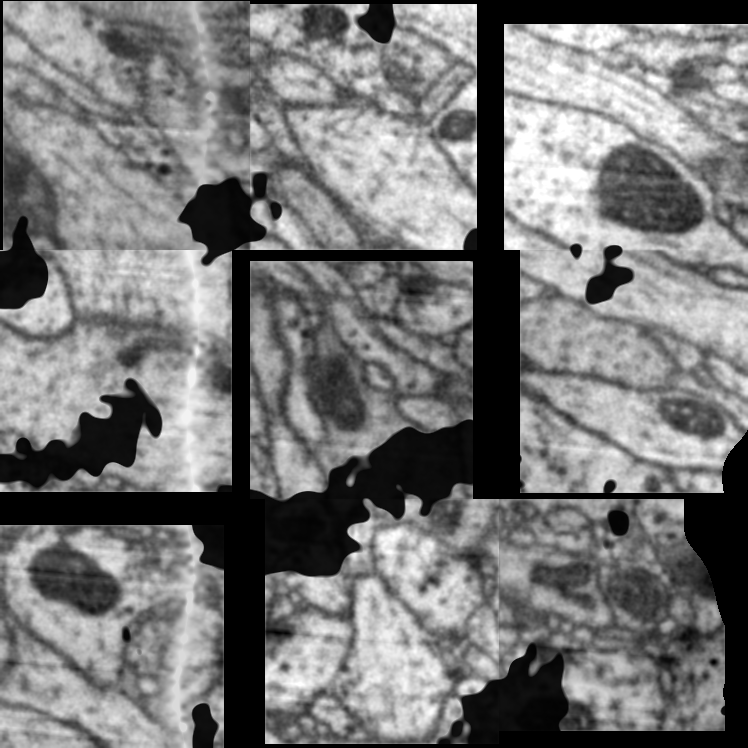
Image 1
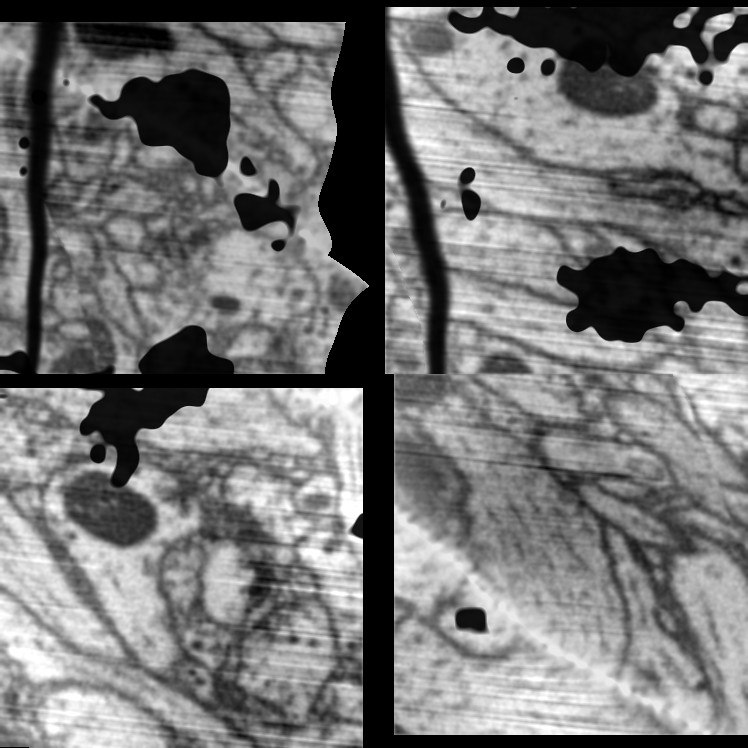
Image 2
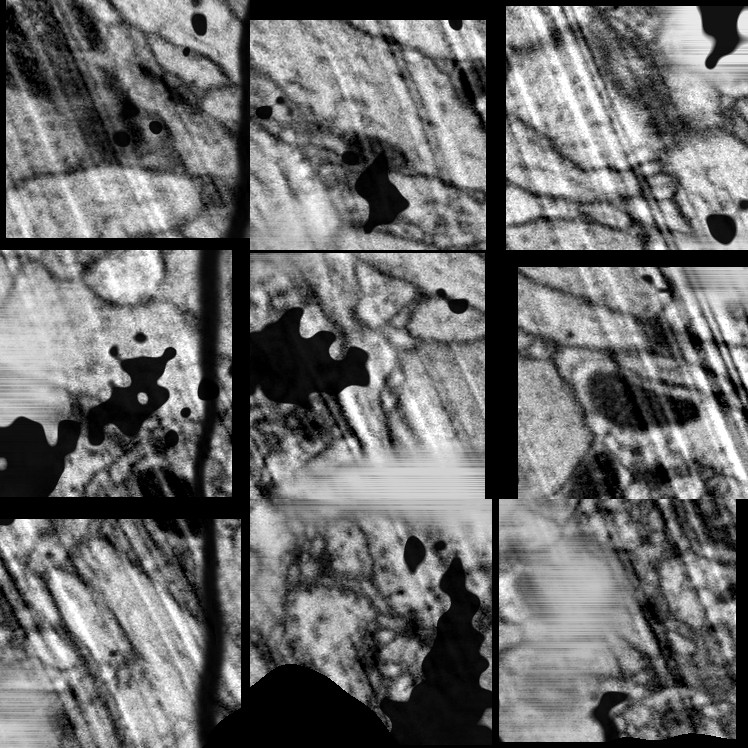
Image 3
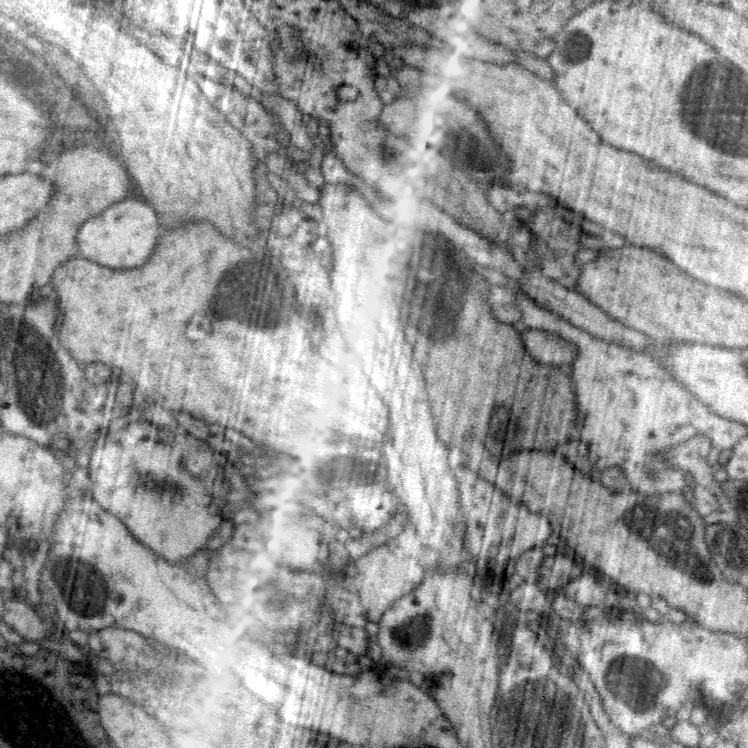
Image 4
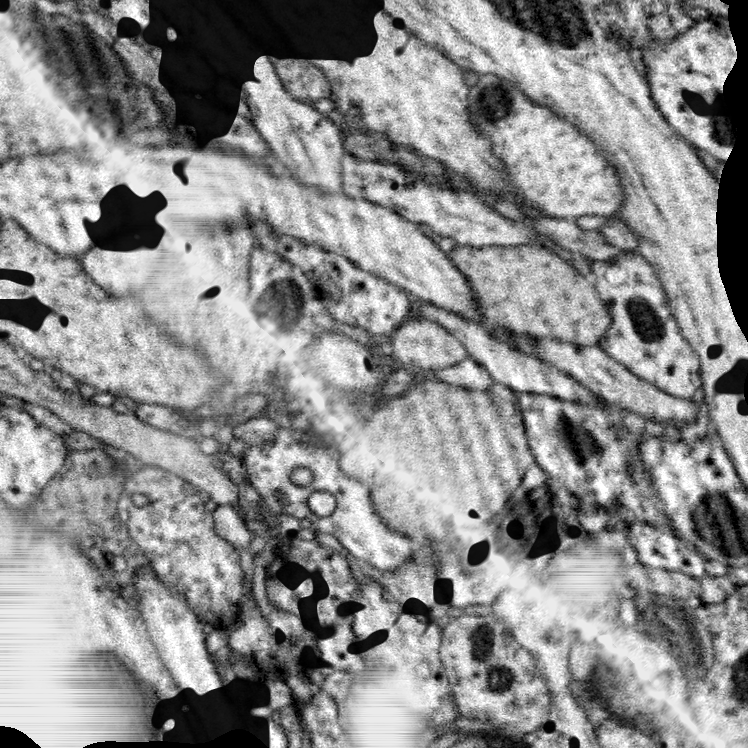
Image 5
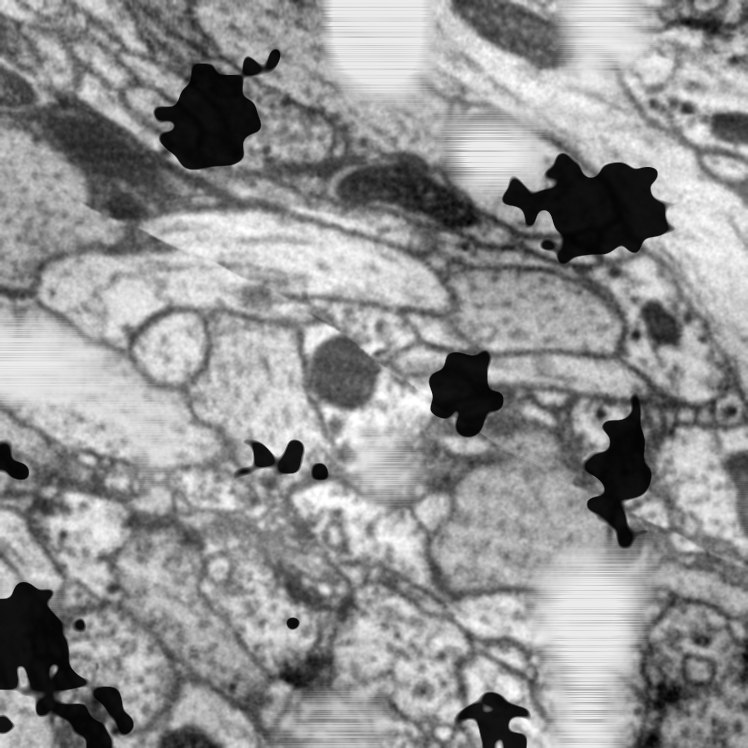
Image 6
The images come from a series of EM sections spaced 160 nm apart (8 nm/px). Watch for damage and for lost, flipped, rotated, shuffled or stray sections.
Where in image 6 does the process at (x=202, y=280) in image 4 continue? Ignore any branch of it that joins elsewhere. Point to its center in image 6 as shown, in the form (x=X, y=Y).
(x=89, y=398)

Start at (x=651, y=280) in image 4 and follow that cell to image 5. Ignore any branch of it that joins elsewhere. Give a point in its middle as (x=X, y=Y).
(x=520, y=288)

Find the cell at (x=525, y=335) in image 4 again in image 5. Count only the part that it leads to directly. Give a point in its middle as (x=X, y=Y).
(x=419, y=344)

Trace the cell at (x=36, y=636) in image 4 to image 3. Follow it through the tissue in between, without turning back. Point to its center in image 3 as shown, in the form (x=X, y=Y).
(x=49, y=645)

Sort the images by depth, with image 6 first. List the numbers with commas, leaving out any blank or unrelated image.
6, 5, 3, 2, 1, 4

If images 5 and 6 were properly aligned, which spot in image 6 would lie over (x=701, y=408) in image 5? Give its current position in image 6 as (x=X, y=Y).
(x=736, y=406)

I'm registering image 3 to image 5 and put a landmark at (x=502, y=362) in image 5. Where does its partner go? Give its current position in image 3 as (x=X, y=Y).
(x=548, y=346)

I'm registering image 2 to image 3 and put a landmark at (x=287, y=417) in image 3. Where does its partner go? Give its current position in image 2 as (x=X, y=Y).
(x=276, y=452)

